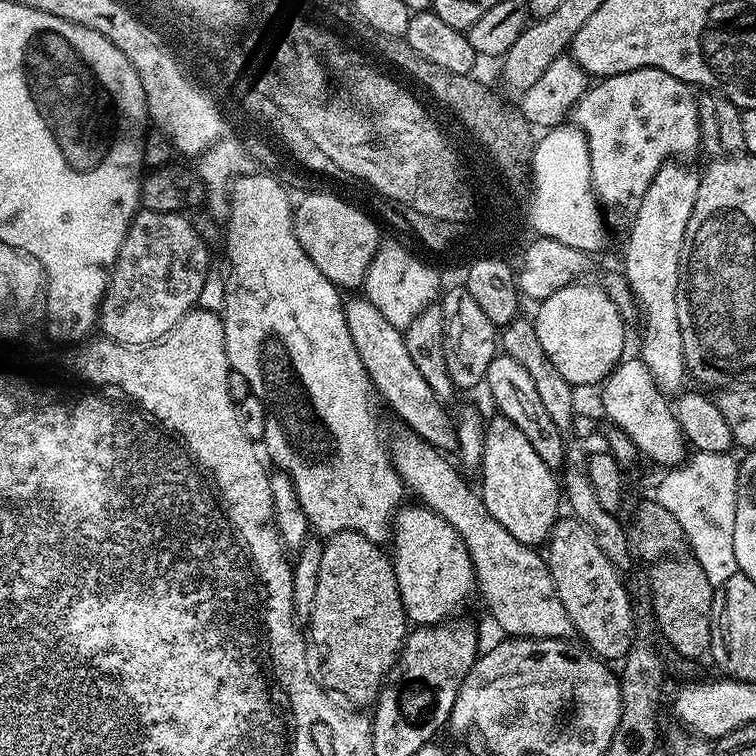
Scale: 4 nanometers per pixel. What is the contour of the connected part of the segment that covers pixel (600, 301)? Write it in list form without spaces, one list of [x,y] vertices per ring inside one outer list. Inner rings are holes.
[[[577,282],[568,284],[557,292],[551,292],[545,300],[539,301],[540,308],[534,315],[538,330],[538,342],[546,350],[546,358],[554,362],[558,374],[574,386],[580,384],[603,385],[621,360],[625,359],[624,324],[625,317],[614,306],[607,291],[596,284]]]

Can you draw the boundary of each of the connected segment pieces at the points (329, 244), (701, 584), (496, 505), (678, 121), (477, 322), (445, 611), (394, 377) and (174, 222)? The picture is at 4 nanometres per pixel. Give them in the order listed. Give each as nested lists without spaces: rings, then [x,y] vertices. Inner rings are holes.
[[[312,192],[298,200],[292,221],[298,242],[302,242],[302,250],[306,250],[310,262],[314,262],[314,266],[326,274],[331,284],[341,290],[359,289],[363,285],[371,260],[382,245],[382,237],[375,222],[362,209],[347,204],[340,196]]]
[[[669,554],[647,569],[648,585],[652,591],[651,615],[668,644],[682,656],[700,656],[710,649],[710,618],[714,586],[706,578],[706,570],[688,554]]]
[[[499,414],[493,417],[492,421],[487,421],[484,430],[484,505],[498,522],[502,522],[502,526],[506,526],[506,530],[510,530],[510,534],[514,534],[514,538],[518,538],[518,542],[543,545],[561,515],[561,481],[553,468],[538,458],[526,434],[522,434],[514,422]]]
[[[643,68],[617,76],[605,76],[582,94],[582,98],[570,113],[570,120],[575,127],[581,128],[584,132],[590,152],[592,187],[601,205],[635,209],[661,166],[676,157],[692,158],[688,156],[698,152],[700,127],[696,109],[697,97],[692,96],[692,92],[693,89],[689,85],[666,74],[666,70]]]
[[[457,286],[442,296],[446,305],[446,327],[444,329],[444,357],[446,366],[450,370],[450,378],[457,389],[481,387],[484,384],[484,375],[490,362],[498,354],[497,325],[482,314],[478,302],[470,298],[467,288]],[[448,303],[448,304],[447,304]]]
[[[412,503],[401,507],[392,521],[390,552],[398,594],[404,603],[404,613],[413,625],[443,624],[451,621],[455,612],[462,611],[468,595],[471,592],[473,595],[474,566],[466,542],[458,538],[458,530],[431,508]]]
[[[356,294],[344,305],[346,326],[350,330],[350,342],[354,342],[354,350],[358,350],[358,358],[362,358],[362,366],[368,372],[375,395],[384,400],[396,411],[399,423],[409,428],[414,434],[422,437],[427,444],[448,454],[457,447],[456,424],[448,417],[445,401],[439,400],[430,390],[426,378],[418,374],[418,366],[410,359],[406,350],[406,342],[401,329],[390,324],[389,319],[374,306],[372,301],[363,295]],[[384,399],[384,400],[383,400]]]
[[[152,210],[137,211],[126,238],[118,250],[104,297],[100,303],[98,328],[116,344],[152,344],[175,328],[185,314],[200,301],[203,283],[212,270],[208,248],[185,213]]]

